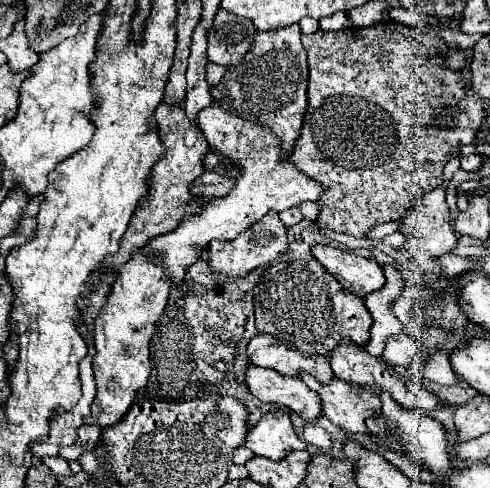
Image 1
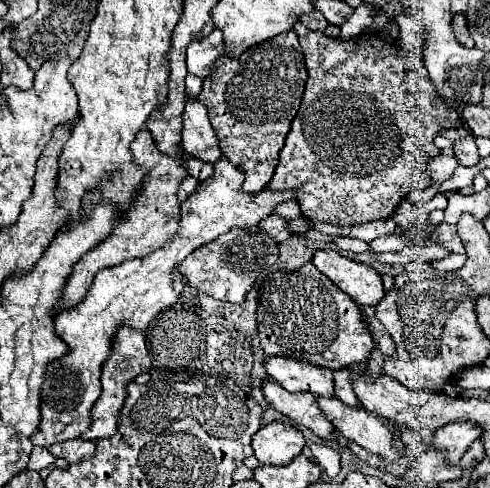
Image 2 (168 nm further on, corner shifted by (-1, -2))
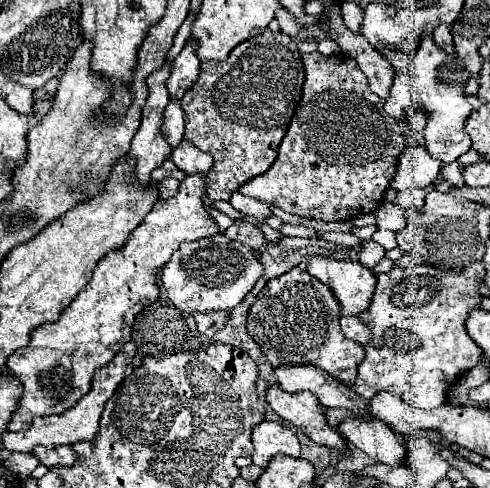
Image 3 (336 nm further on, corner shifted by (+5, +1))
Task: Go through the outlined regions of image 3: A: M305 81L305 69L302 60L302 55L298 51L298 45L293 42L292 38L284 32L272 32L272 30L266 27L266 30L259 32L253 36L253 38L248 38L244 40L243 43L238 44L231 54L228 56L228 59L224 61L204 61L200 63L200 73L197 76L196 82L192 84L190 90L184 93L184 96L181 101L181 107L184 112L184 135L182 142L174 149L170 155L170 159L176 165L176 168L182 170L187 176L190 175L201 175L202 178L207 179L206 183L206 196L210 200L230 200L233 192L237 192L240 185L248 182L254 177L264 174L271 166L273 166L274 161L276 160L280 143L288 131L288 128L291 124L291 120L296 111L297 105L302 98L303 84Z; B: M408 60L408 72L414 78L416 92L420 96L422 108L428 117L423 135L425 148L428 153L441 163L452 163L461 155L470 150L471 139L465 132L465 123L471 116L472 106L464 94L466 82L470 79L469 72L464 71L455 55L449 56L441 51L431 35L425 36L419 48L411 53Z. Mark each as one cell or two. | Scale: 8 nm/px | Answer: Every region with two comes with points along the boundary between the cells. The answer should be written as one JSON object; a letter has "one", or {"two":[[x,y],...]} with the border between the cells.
{"A":{"two":[[183,139],[205,151],[212,159],[206,177]]},"B":"one"}

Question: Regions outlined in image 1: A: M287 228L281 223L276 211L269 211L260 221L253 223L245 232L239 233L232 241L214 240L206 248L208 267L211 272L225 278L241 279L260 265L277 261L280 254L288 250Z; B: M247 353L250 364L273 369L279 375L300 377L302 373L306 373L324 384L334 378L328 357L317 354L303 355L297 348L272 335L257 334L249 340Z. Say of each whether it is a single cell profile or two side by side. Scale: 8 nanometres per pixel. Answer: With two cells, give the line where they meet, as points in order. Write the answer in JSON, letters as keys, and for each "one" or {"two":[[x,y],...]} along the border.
{"A":"one","B":"one"}

